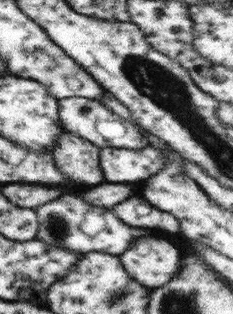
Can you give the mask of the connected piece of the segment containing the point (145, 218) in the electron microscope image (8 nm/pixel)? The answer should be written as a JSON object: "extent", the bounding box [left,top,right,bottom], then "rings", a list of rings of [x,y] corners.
{"extent":[113,197,180,233],"rings":[[[129,197],[127,201],[115,205],[113,211],[129,227],[147,227],[147,229],[159,229],[161,227],[163,231],[170,233],[180,231],[180,223],[175,221],[173,215],[151,207],[145,199],[139,199],[139,197]]]}

